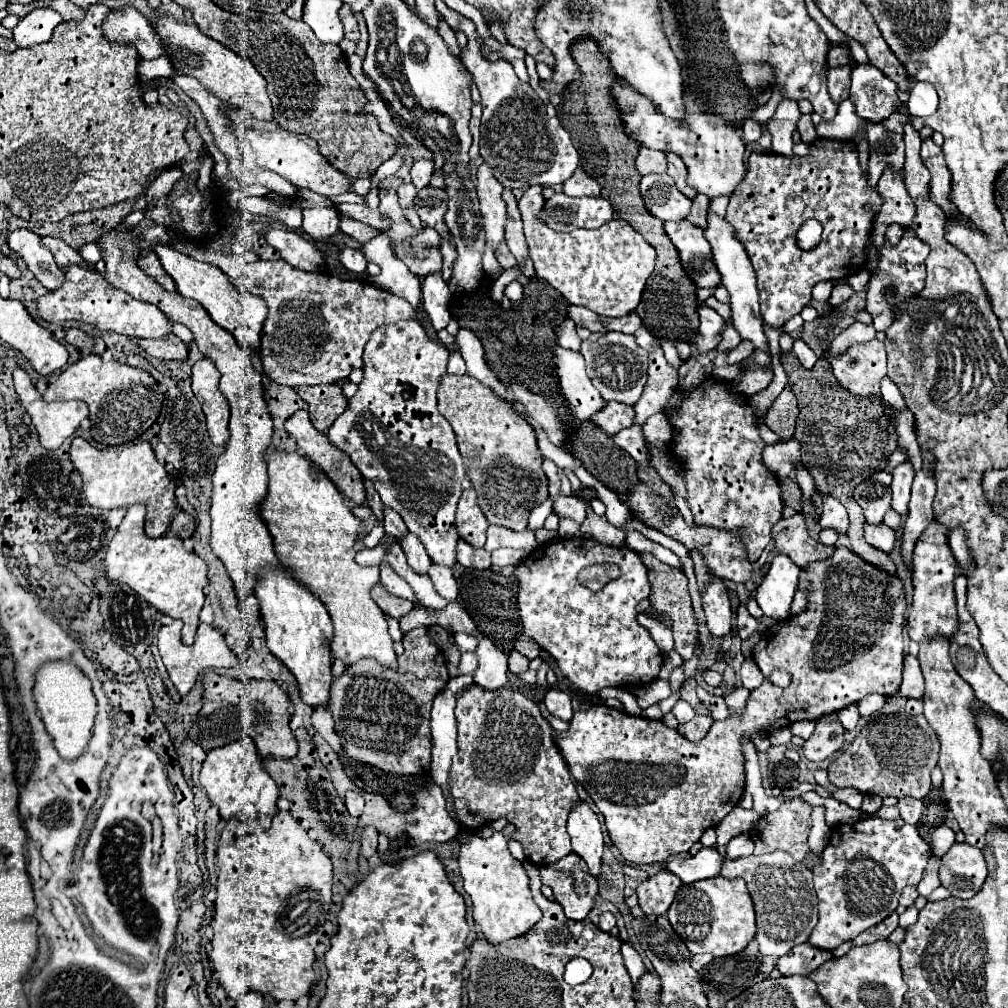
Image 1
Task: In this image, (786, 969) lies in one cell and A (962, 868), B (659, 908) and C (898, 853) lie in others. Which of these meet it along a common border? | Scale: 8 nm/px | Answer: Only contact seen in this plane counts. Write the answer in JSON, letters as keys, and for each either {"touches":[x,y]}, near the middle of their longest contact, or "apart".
{"A":"apart","B":"apart","C":{"touches":[818,946]}}

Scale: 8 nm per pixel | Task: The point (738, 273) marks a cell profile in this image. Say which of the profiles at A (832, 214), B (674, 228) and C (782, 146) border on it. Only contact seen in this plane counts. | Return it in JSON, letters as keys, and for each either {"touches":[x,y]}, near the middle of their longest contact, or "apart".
{"A":{"touches":[752,267]},"B":{"touches":[712,256]},"C":"apart"}

